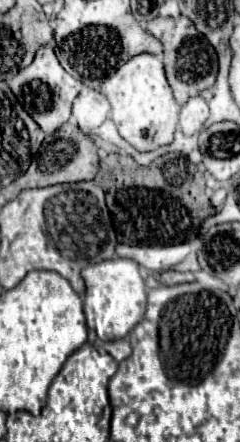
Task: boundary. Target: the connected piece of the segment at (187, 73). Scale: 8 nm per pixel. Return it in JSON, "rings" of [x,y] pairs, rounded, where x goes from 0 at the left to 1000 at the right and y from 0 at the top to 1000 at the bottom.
{"rings":[[[646,38],[613,52],[613,70],[646,79],[679,97],[679,133],[688,133],[688,170],[729,210],[746,238],[771,238],[788,219],[829,215],[846,201],[871,201],[896,188],[913,143],[904,120],[879,97],[821,70],[796,43],[779,38]]]}

